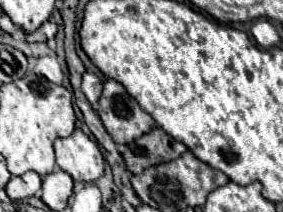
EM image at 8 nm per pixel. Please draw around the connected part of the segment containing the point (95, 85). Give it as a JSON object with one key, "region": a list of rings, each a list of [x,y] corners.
{"region":[[[85,73],[83,75],[83,83],[81,83],[81,89],[83,89],[83,93],[85,93],[85,97],[89,99],[89,103],[91,105],[95,105],[97,101],[99,101],[99,95],[101,95],[101,89],[103,89],[103,81],[97,77],[97,75],[93,75],[93,73]]]}

